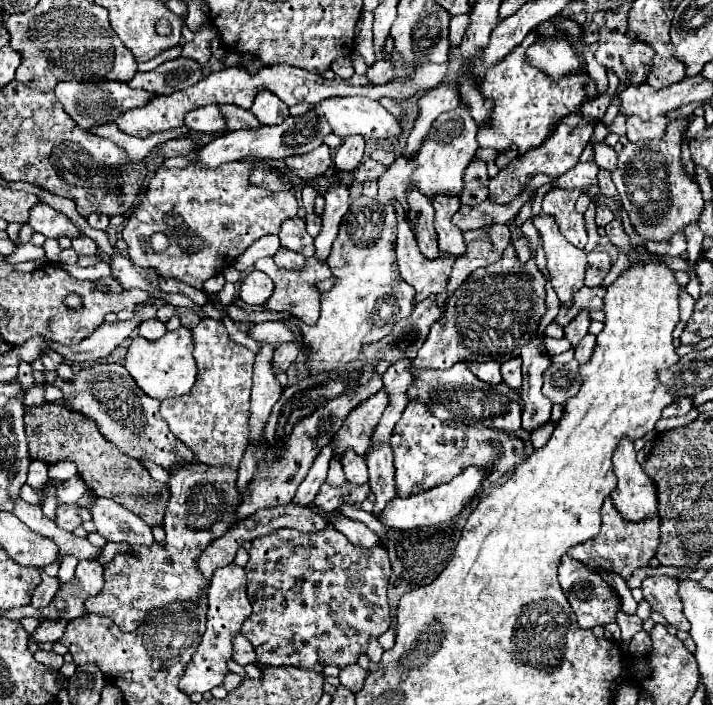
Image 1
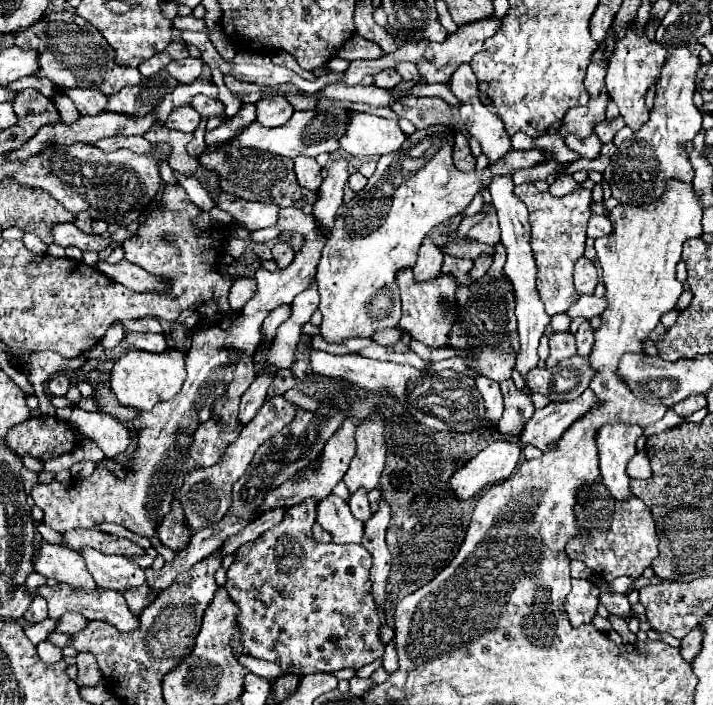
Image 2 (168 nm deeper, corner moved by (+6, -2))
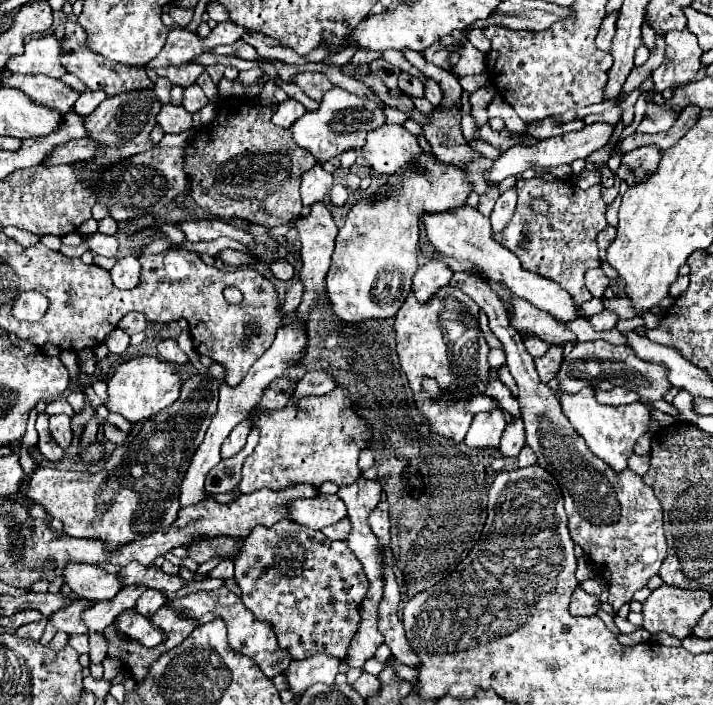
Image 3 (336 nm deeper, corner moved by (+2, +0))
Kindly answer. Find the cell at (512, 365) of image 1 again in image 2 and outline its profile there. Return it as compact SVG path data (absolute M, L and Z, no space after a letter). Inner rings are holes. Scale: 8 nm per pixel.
M505 379L501 383L501 393L503 393L503 401L505 401L505 411L497 423L497 429L503 435L517 437L519 429L523 429L525 421L531 419L531 415L535 413L535 407L533 407L531 399L515 387L513 379Z

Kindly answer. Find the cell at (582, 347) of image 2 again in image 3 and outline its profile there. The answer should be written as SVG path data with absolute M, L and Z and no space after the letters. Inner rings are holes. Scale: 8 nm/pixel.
M605 309L605 311L597 313L597 315L593 315L589 321L591 321L591 325L593 325L597 331L609 331L609 329L615 329L619 317L617 317L613 311Z

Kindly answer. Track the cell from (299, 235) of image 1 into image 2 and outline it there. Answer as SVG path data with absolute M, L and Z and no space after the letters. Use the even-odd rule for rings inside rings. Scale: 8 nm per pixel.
M279 241L277 245L273 245L273 259L277 261L279 269L285 269L291 265L291 261L295 259L295 251L293 251L293 245L291 241Z

